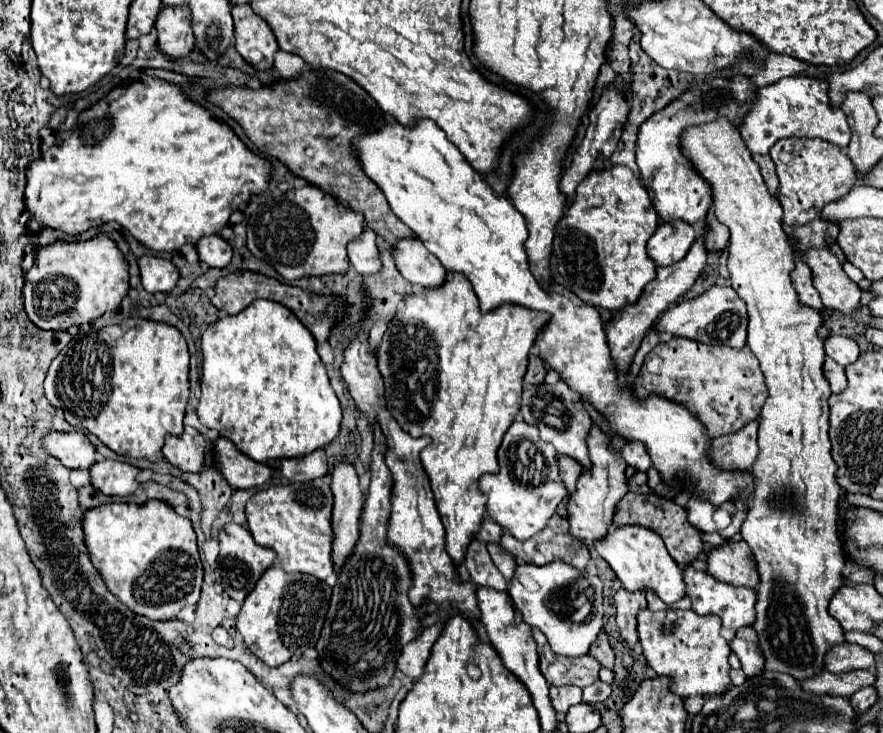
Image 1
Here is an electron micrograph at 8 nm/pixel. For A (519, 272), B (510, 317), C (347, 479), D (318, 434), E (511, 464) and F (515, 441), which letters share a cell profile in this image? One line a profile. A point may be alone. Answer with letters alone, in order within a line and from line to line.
A
B
C
D
E F

